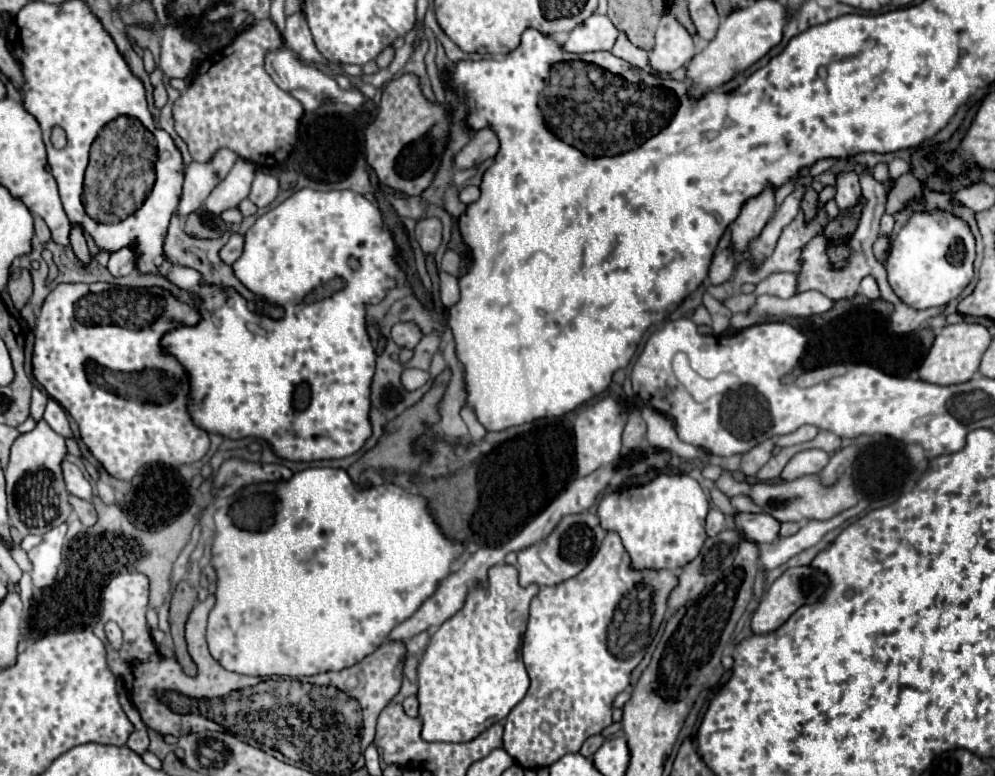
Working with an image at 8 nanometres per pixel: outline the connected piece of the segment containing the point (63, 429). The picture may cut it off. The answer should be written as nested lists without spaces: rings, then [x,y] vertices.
[[[48,400],[48,406],[46,406],[46,412],[44,412],[44,420],[50,424],[50,428],[54,432],[58,432],[60,436],[64,438],[72,438],[72,428],[70,428],[70,422],[68,422],[68,416],[64,412],[64,408],[56,402],[56,400]]]

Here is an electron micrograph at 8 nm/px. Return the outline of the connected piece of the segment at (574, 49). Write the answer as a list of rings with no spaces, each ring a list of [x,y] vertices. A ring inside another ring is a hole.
[[[592,14],[582,22],[582,26],[576,26],[568,40],[562,44],[562,50],[572,54],[584,54],[584,52],[598,52],[598,50],[610,50],[618,38],[616,26],[610,22],[608,16]]]

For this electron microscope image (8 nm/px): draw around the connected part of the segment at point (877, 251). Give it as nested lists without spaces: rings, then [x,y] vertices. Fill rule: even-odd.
[[[879,236],[879,238],[873,245],[873,251],[875,257],[876,258],[880,257],[877,259],[881,261],[886,260],[889,250],[890,250],[890,240],[888,238],[885,238],[884,236]]]

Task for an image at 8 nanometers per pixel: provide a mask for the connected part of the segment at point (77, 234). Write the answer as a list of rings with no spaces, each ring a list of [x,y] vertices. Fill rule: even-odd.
[[[72,226],[72,230],[70,230],[70,246],[72,246],[74,254],[76,254],[84,264],[90,262],[90,252],[88,252],[86,238],[84,238],[84,232],[82,232],[80,226]]]

